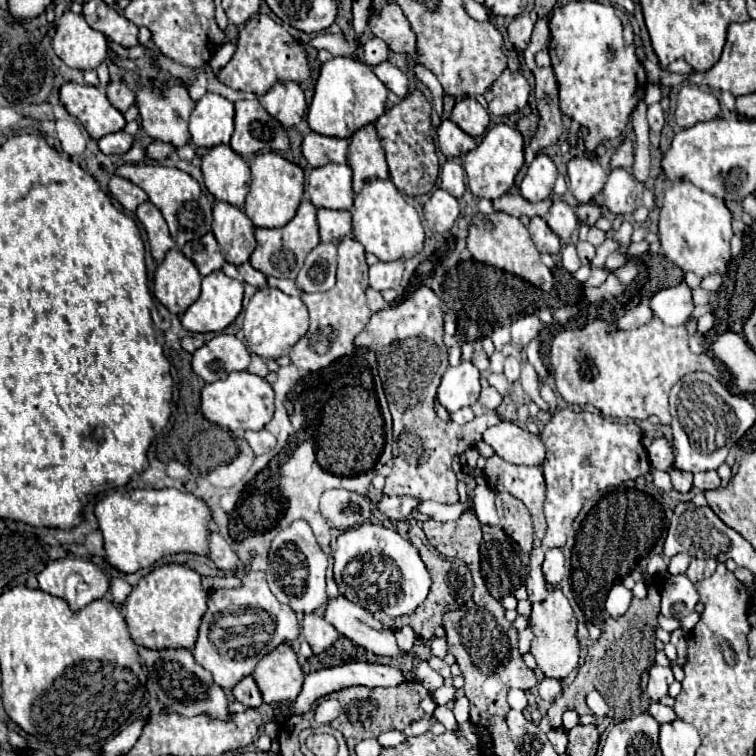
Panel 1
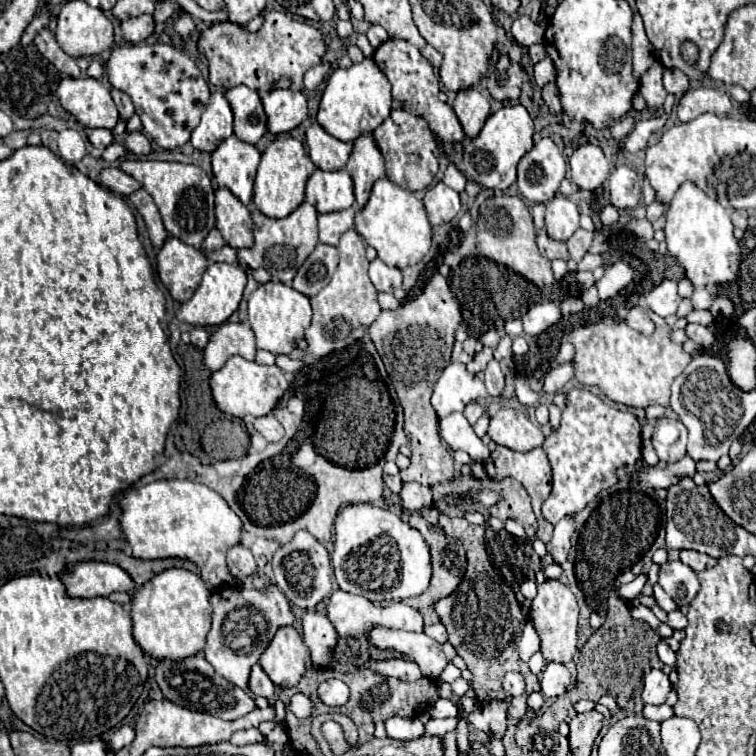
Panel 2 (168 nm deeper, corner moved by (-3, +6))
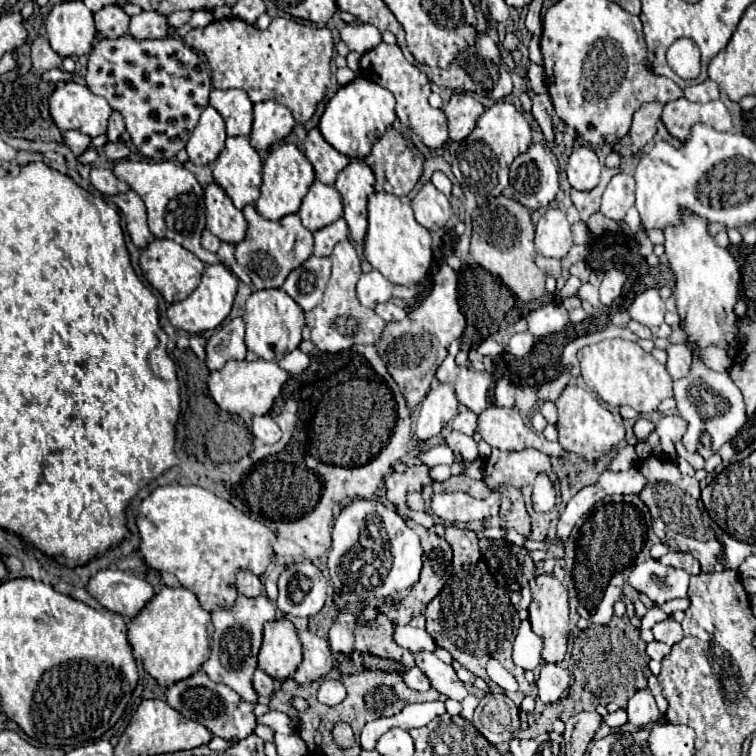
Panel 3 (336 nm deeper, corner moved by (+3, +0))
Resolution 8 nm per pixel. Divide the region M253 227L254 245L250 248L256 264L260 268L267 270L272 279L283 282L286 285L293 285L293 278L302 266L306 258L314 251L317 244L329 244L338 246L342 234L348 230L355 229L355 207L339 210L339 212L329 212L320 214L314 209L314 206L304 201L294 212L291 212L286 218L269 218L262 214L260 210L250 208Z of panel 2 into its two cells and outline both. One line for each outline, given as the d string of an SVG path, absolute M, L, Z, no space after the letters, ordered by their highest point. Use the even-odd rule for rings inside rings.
M304 201L294 212L286 218L269 218L262 214L260 210L250 208L253 227L254 245L250 248L256 264L260 268L267 270L272 279L283 282L286 285L293 285L293 278L302 266L306 258L314 251L314 247L319 244L319 230L317 227L318 212L314 206Z
M353 206L339 212L320 214L317 218L319 243L338 246L342 234L355 229L356 211Z

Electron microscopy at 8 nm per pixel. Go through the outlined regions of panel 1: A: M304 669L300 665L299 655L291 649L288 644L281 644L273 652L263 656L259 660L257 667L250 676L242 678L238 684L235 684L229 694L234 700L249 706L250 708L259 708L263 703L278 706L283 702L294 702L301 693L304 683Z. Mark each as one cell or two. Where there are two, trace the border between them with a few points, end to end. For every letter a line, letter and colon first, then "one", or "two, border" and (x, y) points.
A: two, border (252, 675), (258, 689), (263, 702)

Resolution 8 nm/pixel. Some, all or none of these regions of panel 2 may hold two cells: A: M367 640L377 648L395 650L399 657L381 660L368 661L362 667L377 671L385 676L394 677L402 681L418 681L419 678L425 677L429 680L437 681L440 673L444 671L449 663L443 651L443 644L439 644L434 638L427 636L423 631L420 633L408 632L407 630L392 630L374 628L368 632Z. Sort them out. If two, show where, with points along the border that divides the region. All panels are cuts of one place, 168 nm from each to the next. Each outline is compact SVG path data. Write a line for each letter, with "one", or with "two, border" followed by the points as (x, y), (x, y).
A: two, border (400, 656), (411, 659), (418, 666), (423, 676)

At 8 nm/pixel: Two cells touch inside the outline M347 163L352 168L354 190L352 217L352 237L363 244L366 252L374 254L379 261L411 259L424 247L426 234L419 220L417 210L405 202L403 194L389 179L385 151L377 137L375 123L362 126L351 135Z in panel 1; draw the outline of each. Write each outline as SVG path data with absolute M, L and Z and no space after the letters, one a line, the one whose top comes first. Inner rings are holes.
M375 123L362 126L351 135L347 163L352 168L352 187L354 193L370 180L389 179L385 151L377 137Z
M391 179L368 181L360 192L354 195L350 209L352 217L352 237L363 244L366 252L374 254L379 261L411 259L424 247L426 234L419 220L417 210L405 202L403 194L397 190Z

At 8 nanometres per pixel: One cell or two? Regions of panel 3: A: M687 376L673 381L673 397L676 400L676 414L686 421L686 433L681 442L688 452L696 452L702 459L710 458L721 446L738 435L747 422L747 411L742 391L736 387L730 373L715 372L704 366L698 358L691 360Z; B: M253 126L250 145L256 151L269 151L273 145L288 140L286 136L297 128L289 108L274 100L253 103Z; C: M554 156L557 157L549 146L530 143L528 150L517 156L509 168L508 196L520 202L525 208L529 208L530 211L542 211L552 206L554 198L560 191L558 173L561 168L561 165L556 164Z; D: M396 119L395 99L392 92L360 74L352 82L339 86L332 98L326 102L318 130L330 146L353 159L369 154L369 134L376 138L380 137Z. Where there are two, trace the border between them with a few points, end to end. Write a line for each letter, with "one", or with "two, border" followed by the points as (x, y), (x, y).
A: one
B: one
C: one
D: one

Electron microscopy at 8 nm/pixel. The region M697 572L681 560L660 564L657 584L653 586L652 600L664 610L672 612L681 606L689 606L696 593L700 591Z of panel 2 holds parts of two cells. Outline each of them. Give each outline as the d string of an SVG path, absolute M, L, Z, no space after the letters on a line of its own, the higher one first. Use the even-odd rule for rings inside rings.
M681 560L660 564L657 585L662 587L678 607L689 606L701 587L697 572Z
M654 584L653 588L654 595L652 597L652 600L656 602L658 606L664 610L664 612L669 613L673 610L679 610L678 604L676 604L674 600L666 595L666 592L662 590L662 587L660 587L660 585Z

